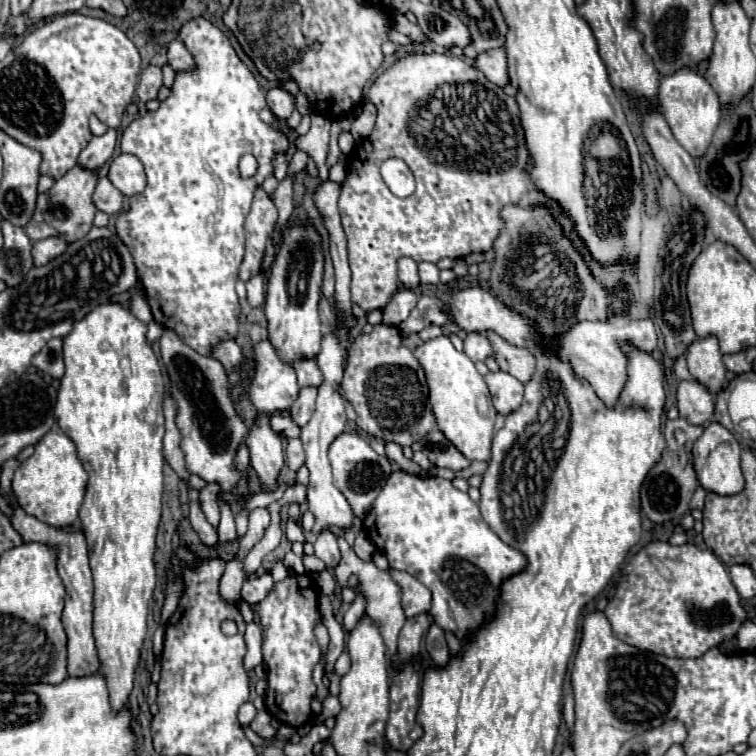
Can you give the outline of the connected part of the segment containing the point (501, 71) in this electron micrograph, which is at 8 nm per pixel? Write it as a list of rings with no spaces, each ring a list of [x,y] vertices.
[[[497,47],[497,49],[491,49],[491,51],[485,51],[483,55],[477,55],[475,59],[475,67],[479,71],[483,71],[483,75],[503,87],[509,83],[509,75],[507,75],[507,59],[505,59],[505,49],[503,47]]]

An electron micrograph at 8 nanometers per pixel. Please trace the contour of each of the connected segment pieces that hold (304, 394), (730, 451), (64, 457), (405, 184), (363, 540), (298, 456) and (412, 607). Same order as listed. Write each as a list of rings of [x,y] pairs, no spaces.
[[[307,385],[299,391],[299,397],[291,407],[291,415],[299,427],[303,427],[311,419],[315,411],[315,397],[317,397],[317,387],[313,385]]]
[[[713,421],[705,427],[703,435],[693,445],[693,457],[699,483],[705,491],[713,491],[717,495],[737,495],[743,491],[745,479],[741,473],[741,445],[723,425]]]
[[[49,431],[35,445],[35,453],[29,459],[25,459],[13,475],[13,493],[19,507],[23,507],[27,515],[53,527],[65,527],[77,521],[77,511],[83,501],[85,485],[87,471],[77,459],[73,441],[67,435],[53,431]]]
[[[407,173],[407,175],[383,175],[383,181],[387,183],[389,191],[397,197],[409,197],[413,191],[415,191],[415,181],[413,181],[413,175]]]
[[[362,532],[356,537],[353,549],[360,559],[369,561],[372,557],[372,553],[376,550],[376,547],[373,544],[374,543],[369,537]]]
[[[287,439],[285,461],[287,461],[289,469],[293,469],[293,471],[297,471],[305,463],[305,451],[303,451],[301,439]]]
[[[393,571],[393,579],[401,585],[401,605],[407,617],[415,617],[419,613],[427,613],[431,607],[431,591],[419,583],[413,575],[403,571]]]

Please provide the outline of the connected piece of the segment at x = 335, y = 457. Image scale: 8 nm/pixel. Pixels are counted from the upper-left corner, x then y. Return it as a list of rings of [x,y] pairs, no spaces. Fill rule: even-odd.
[[[341,433],[329,447],[329,461],[333,467],[333,481],[335,487],[347,497],[353,513],[363,519],[371,509],[371,503],[377,499],[379,491],[383,489],[385,475],[391,475],[391,465],[387,457],[379,457],[371,445],[359,437],[357,433]]]

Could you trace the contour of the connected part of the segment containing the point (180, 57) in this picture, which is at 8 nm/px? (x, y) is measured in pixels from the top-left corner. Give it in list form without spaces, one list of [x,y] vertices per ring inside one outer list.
[[[175,39],[169,45],[169,65],[173,67],[173,71],[193,71],[195,69],[195,59],[193,55],[187,51],[187,47],[183,47],[181,39]]]

